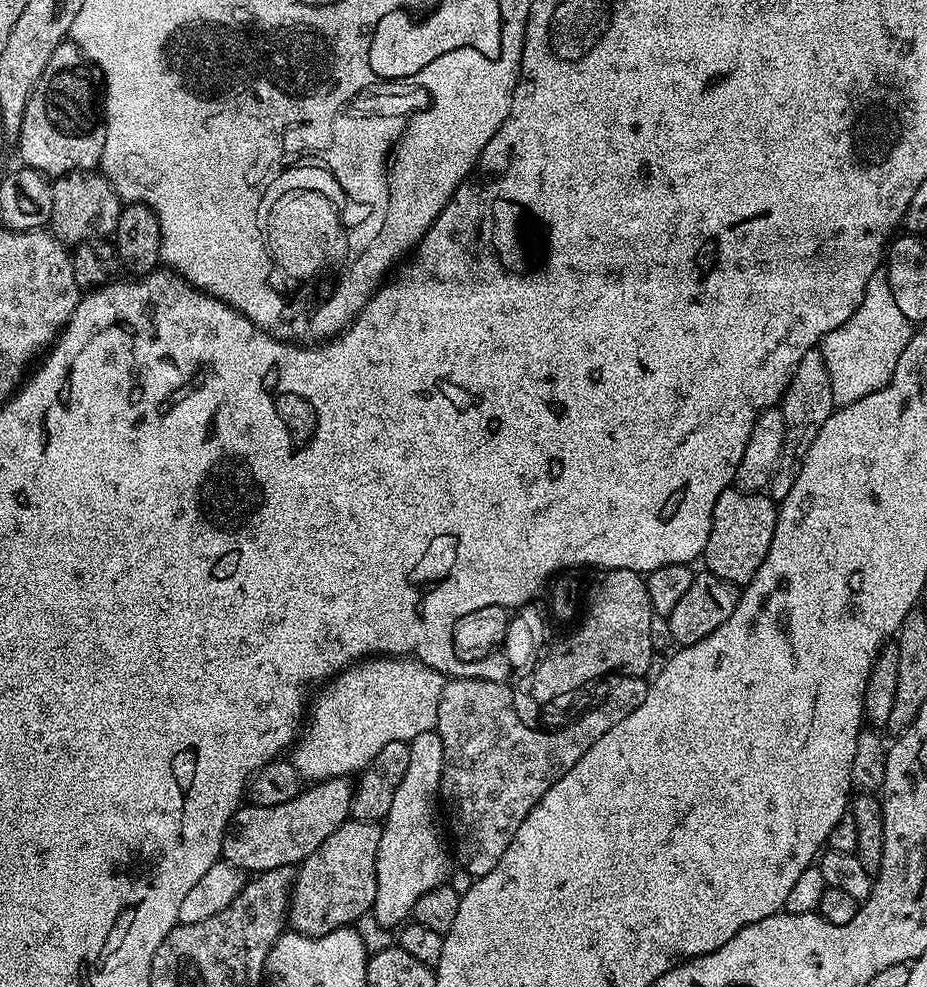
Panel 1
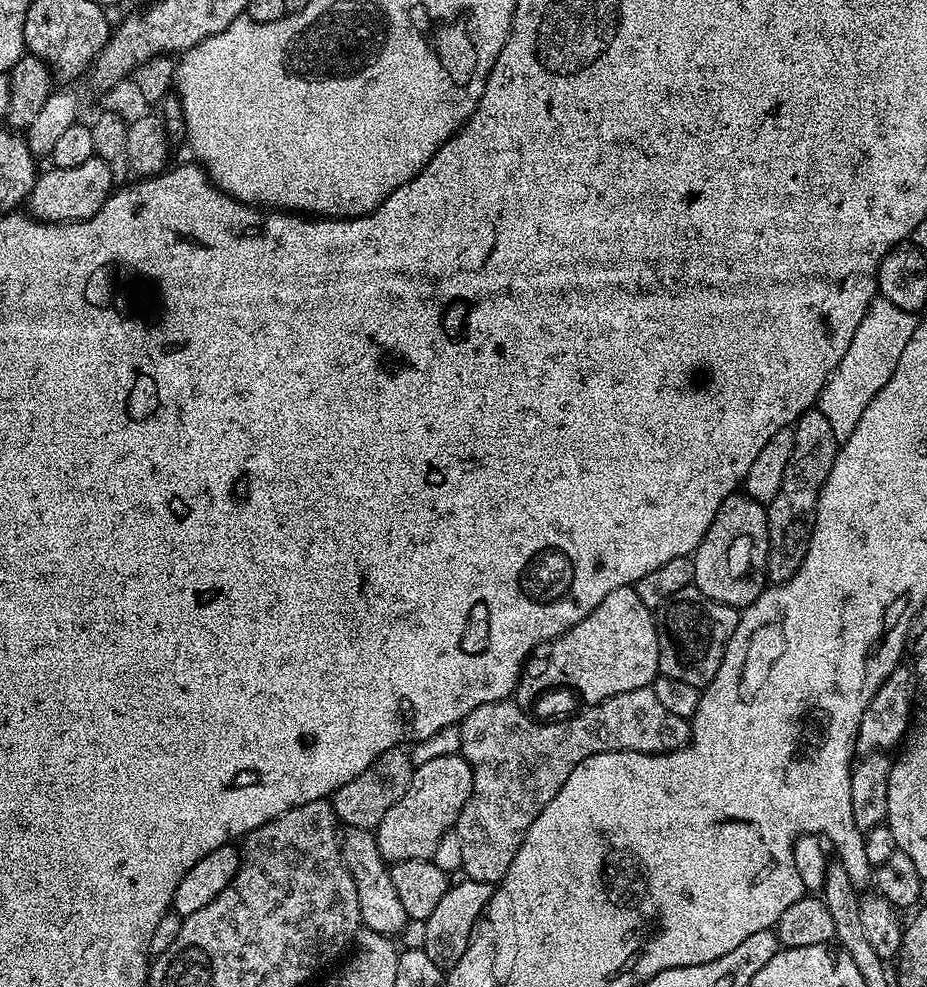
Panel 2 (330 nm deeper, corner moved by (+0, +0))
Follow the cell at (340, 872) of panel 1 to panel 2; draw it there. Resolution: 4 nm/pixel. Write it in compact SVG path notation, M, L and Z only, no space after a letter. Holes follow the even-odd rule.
M459 754L430 758L430 762L415 765L406 794L386 810L386 818L382 818L374 830L384 861L393 865L403 860L430 860L442 834L455 829L456 820L462 814L462 806L466 806L473 786L472 768Z

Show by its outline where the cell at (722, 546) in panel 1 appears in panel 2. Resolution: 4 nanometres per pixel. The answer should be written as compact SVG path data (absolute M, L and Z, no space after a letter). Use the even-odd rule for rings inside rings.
M733 494L718 506L710 530L694 555L694 586L706 598L743 610L758 599L766 587L768 570L768 509L746 494Z

